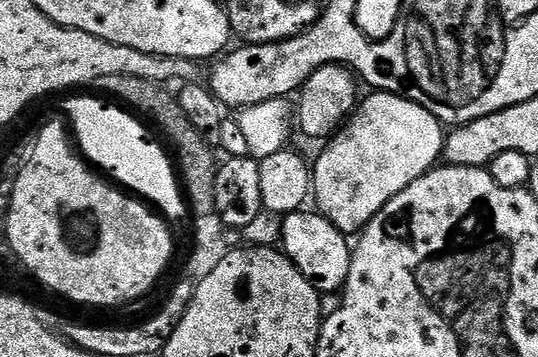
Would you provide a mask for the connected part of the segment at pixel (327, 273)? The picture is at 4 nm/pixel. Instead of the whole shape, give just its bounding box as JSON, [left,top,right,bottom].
[280,209,353,292]

